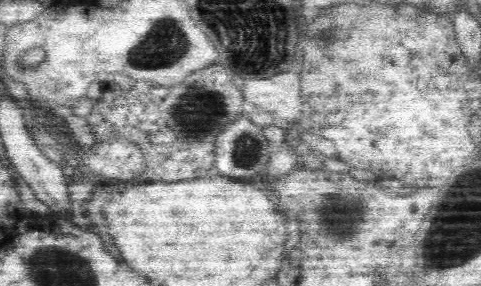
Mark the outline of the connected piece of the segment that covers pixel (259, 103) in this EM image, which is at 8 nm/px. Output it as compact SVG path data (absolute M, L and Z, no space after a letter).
M284 71L270 79L244 79L240 93L252 107L266 109L286 121L300 113L300 79L294 71Z

